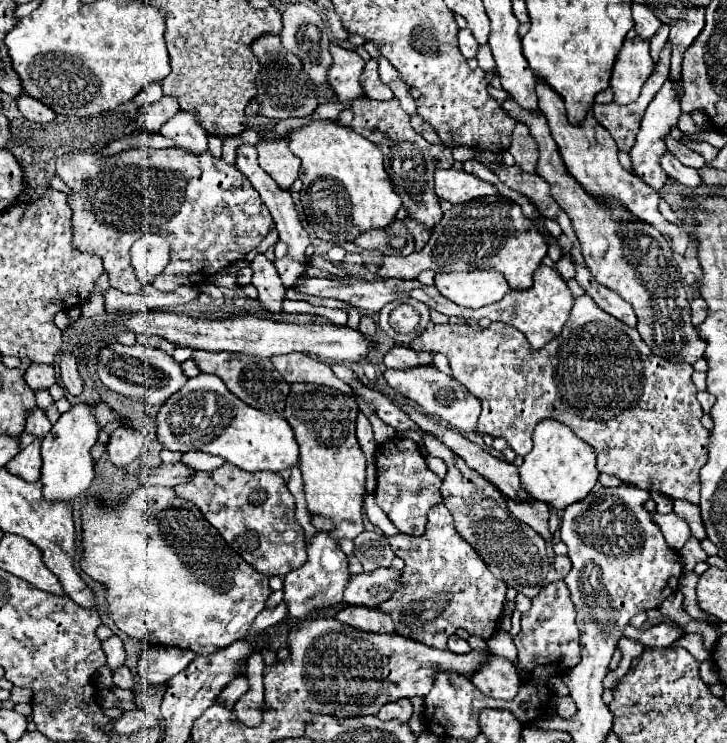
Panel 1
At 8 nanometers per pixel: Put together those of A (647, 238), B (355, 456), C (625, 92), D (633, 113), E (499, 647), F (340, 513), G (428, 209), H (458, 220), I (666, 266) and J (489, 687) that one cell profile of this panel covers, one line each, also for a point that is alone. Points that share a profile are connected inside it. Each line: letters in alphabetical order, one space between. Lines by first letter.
A I
B F
C
D
E
G
H
J

